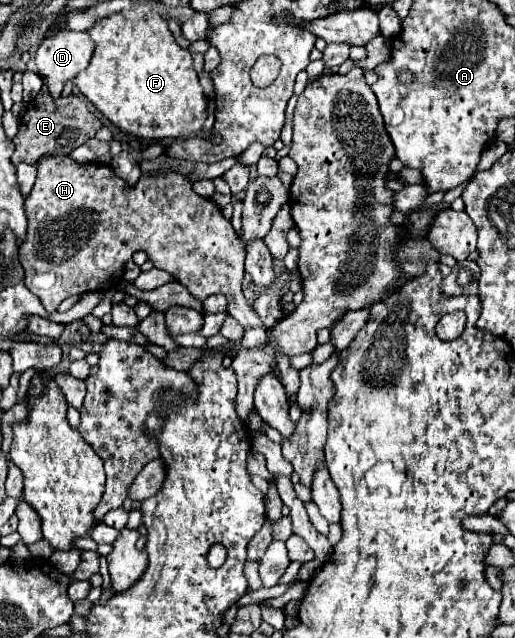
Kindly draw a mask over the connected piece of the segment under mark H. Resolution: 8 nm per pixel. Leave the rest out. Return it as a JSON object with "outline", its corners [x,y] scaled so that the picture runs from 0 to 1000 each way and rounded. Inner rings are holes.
{"outline":[[[91,243],[72,255],[72,284],[49,315],[49,331],[56,340],[56,359],[49,384],[37,390],[37,409],[49,422],[52,453],[80,469],[95,491],[103,491],[111,478],[138,462],[227,450],[235,444],[243,412],[262,393],[282,393],[301,418],[332,428],[386,472],[414,459],[433,459],[441,466],[441,491],[476,509],[476,547],[515,538],[515,513],[472,466],[468,444],[476,431],[476,393],[464,387],[460,365],[429,337],[429,328],[410,312],[383,306],[371,284],[351,271],[336,265],[317,265],[305,274],[274,271],[266,290],[250,290],[227,277],[212,259],[150,255],[126,243]]]}

